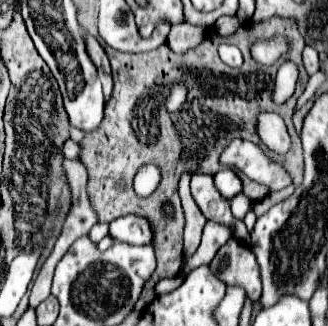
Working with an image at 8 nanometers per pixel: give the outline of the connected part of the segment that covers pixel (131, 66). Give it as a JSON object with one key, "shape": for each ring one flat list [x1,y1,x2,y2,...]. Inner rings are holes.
{"shape":[[267,18,257,24,245,24,243,30,237,30,229,38,223,38,215,34,215,42,211,34,207,34,207,40,191,50,189,54,175,54,167,44,161,44,157,50,145,52,145,54,125,54,119,52,119,62,111,62,113,70,113,94,105,104,105,118,103,124,85,134,85,138,79,142,81,152,77,160,85,164,89,172,89,182,87,182,87,192,89,192,89,202,93,204,93,210,97,212,99,222,111,222,119,216,135,214,141,218,147,218,153,224,153,240,151,246,155,248,157,256,157,268,153,276,145,282,145,288,135,304,135,310,143,310,145,306,151,304,155,298,153,286,157,280,167,278,167,276,177,276,181,266,183,266,183,212,181,212,181,202,177,194,177,182,183,172,203,172,203,174,213,174,221,170,219,164,219,154,227,148,229,144,229,130,235,130,239,138,251,140,255,144,261,144,255,124,257,124,257,114,263,110,277,112,283,116,289,132,293,146,285,156,277,156,275,160,285,166,285,170,291,174,293,184,299,186,303,180,303,156,301,156,301,138,291,126,291,116,295,112,295,104,299,94,303,92,309,76,303,70,301,64,301,50,305,42,303,36,297,30,297,24,293,18],[273,34,285,34,291,40,291,52,285,56,297,64,299,70,299,82,295,94,285,102,285,104,275,104,271,100,271,90,273,90,273,80,277,74,279,64,275,66,261,66,249,56,249,46,257,38,267,38],[221,42,231,42,239,46,243,52,245,64,239,70,229,68,227,64,221,62,217,54,217,46],[173,80,183,80,189,88,187,102,181,112,175,116,165,110,165,96],[133,90,133,94,129,94],[133,158,133,160,131,160],[145,162,151,162,161,168,163,182,159,188,149,196,149,198,137,198,133,192,133,176,143,166],[163,202,171,202,175,208,175,216,167,218,159,210]]}

